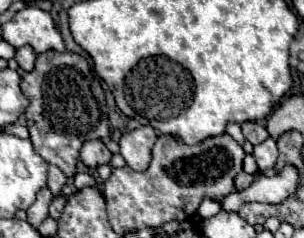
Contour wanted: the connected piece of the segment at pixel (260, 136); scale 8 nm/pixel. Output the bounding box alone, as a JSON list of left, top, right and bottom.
[242,121,268,145]

